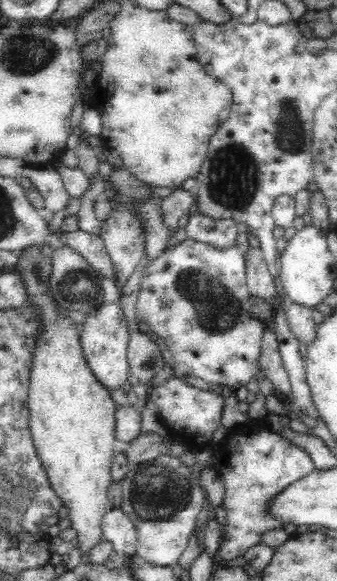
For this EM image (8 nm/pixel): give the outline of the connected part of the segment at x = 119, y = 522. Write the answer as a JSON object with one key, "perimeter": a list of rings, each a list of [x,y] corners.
{"perimeter":[[[109,508],[101,522],[102,539],[108,541],[115,552],[127,557],[136,553],[138,544],[135,524],[119,508]]]}

